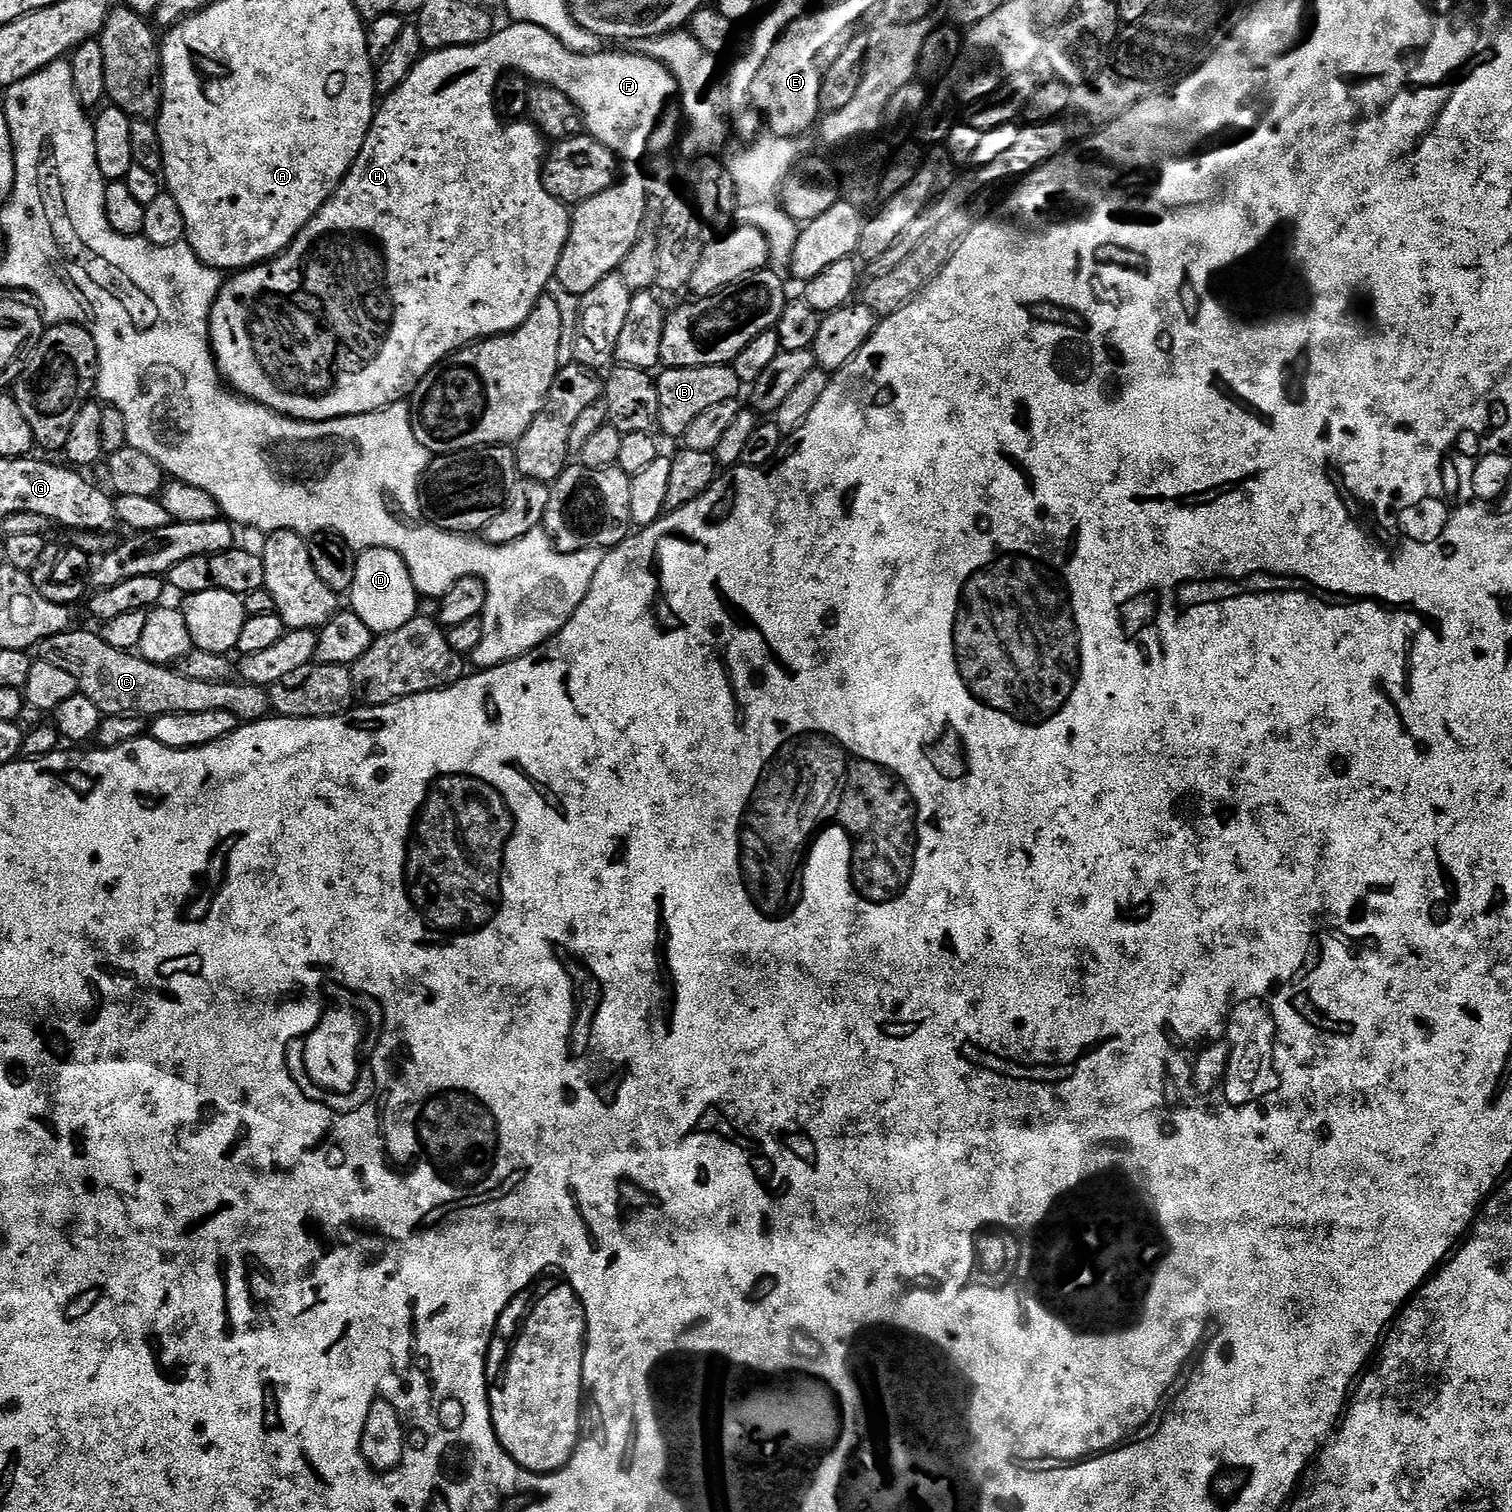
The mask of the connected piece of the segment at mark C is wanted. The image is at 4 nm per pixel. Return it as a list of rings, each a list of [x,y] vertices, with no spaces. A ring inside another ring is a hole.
[[[69,630],[46,638],[38,646],[39,659],[67,670],[76,683],[79,695],[90,698],[98,706],[101,717],[138,716],[155,718],[170,714],[206,714],[210,710],[222,710],[234,714],[237,722],[253,724],[269,715],[268,693],[261,685],[243,682],[194,682],[175,667],[155,664],[145,660],[135,651],[114,650],[96,632]]]

